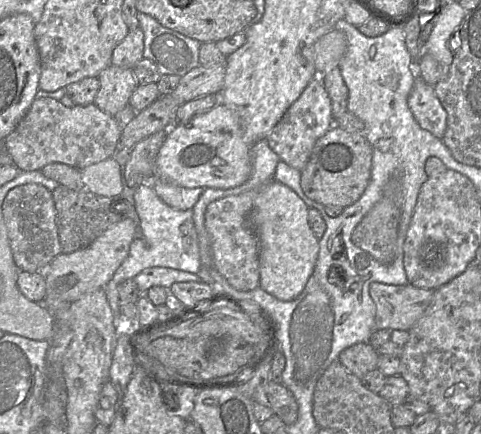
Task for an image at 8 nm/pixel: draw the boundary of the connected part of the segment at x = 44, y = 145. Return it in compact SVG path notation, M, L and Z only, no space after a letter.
M36 97L15 129L3 141L13 164L20 171L41 171L51 163L62 163L82 170L114 156L121 129L117 119L100 110L95 103L66 107L51 97Z

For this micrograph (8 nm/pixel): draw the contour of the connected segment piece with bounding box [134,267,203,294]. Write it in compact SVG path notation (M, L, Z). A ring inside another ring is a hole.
M164 267L147 268L134 281L142 294L153 286L170 288L177 282L203 282L197 274Z

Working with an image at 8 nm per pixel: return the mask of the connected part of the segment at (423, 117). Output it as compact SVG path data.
M415 77L409 93L408 106L421 128L442 139L447 126L447 113L442 107L433 86Z

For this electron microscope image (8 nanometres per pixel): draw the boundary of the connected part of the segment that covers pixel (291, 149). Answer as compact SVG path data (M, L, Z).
M319 78L313 79L287 109L268 134L266 141L279 159L301 171L306 166L316 141L333 126L330 98Z

